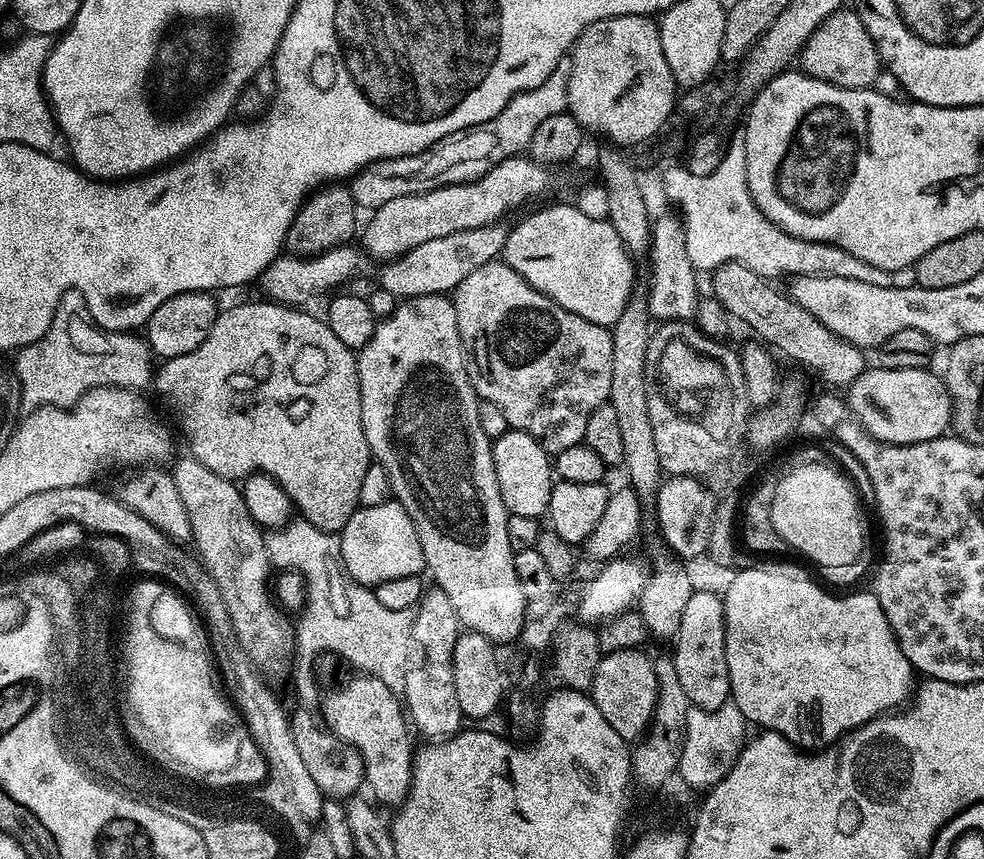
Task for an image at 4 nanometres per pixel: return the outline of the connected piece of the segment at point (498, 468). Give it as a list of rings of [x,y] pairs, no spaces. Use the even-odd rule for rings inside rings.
[[[510,430],[492,441],[494,470],[498,478],[498,490],[506,510],[513,516],[540,518],[548,511],[554,483],[554,464],[549,453],[530,434]]]

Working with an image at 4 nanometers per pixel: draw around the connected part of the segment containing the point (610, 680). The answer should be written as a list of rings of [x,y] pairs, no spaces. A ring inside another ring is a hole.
[[[640,648],[614,650],[601,655],[598,670],[594,670],[594,682],[590,689],[592,701],[602,710],[602,718],[618,730],[623,740],[636,742],[647,733],[652,715],[656,712],[656,699],[660,680],[654,674],[653,657]]]

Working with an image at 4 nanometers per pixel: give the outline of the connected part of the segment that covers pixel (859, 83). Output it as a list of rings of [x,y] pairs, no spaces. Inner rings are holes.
[[[848,6],[830,14],[830,18],[816,27],[814,34],[810,34],[800,49],[798,64],[804,75],[843,88],[873,87],[882,70],[880,55],[874,46],[874,38],[870,38],[870,30],[866,30],[860,13]]]

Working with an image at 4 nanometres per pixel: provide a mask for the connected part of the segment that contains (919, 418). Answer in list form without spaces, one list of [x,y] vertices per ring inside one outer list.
[[[879,366],[865,367],[852,384],[847,385],[848,409],[858,418],[871,436],[887,444],[917,444],[945,435],[952,427],[952,399],[939,375],[928,368],[890,370]]]

